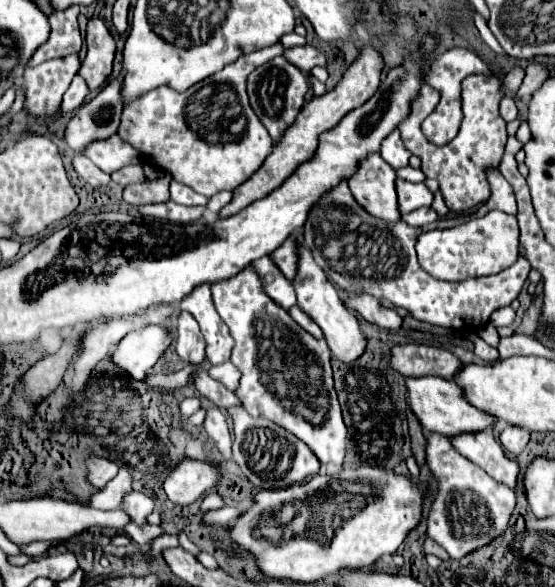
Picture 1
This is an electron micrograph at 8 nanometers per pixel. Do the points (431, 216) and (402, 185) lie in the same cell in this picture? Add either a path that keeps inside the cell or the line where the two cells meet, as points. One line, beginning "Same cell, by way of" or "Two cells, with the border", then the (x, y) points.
Two cells, with the border (402, 215), (408, 214), (409, 212), (412, 212), (413, 210), (418, 210), (422, 207), (432, 207)

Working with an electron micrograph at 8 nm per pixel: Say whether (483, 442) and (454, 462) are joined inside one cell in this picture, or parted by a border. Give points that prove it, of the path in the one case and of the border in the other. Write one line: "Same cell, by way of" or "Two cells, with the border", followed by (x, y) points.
Two cells, with the border (451, 439), (452, 445), (465, 458), (481, 466), (496, 481), (502, 482), (504, 485), (515, 490)

